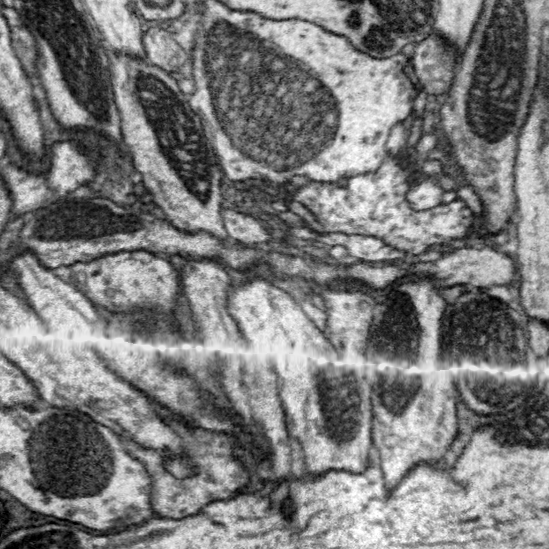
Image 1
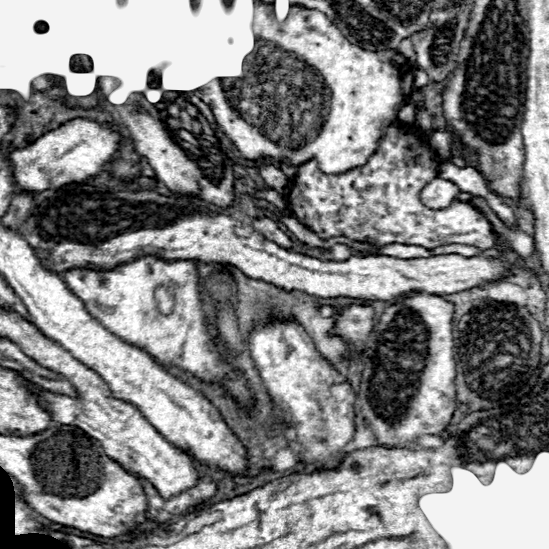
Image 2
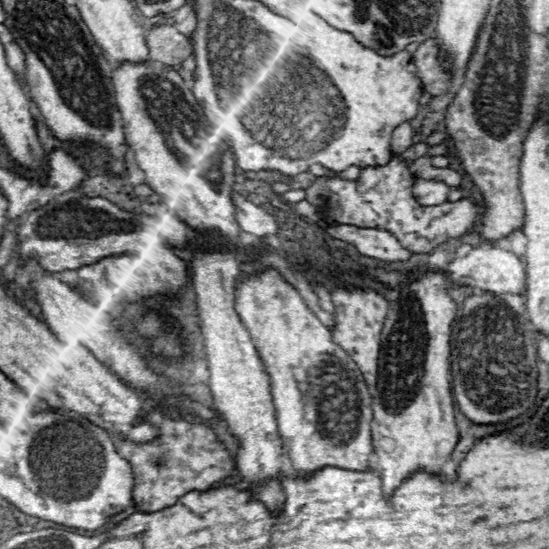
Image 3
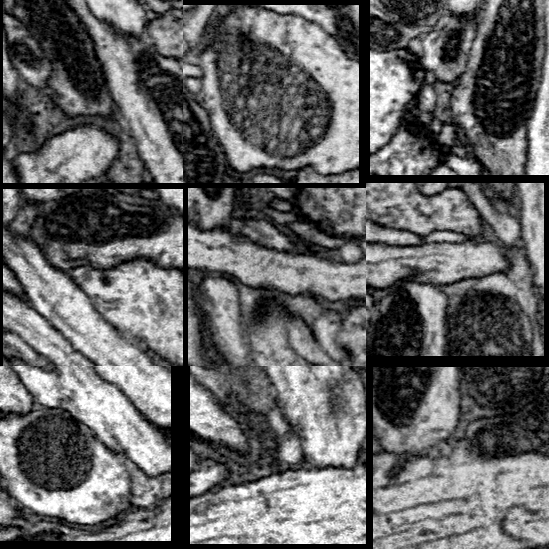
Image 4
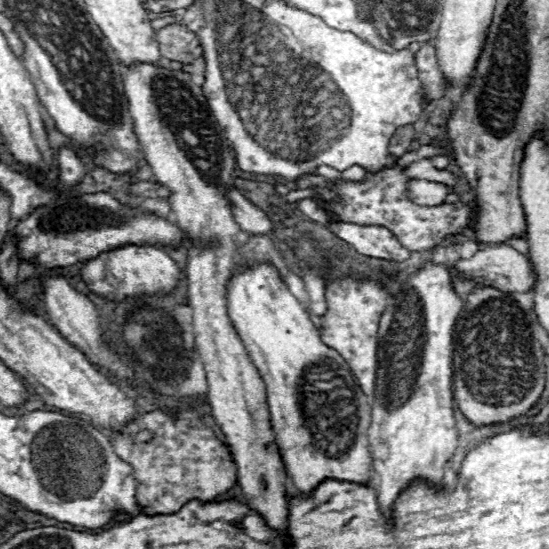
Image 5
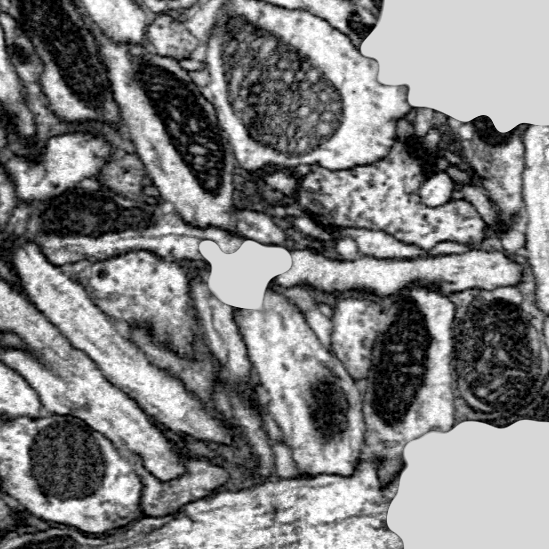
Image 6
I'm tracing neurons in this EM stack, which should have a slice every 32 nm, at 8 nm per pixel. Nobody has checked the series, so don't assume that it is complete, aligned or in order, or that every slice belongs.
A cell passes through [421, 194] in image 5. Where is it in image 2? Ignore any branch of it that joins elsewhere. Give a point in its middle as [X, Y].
[441, 192]

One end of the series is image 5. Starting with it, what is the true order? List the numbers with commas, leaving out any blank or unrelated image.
5, 3, 1, 6, 4, 2

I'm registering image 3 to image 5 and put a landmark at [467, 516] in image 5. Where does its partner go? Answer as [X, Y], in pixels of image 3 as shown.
[471, 517]

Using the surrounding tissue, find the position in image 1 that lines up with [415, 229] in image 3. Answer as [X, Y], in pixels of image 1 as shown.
[406, 233]

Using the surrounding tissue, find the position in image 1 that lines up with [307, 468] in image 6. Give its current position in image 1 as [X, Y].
[317, 463]

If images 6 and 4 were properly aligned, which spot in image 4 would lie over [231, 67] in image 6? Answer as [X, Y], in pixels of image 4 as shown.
[224, 72]

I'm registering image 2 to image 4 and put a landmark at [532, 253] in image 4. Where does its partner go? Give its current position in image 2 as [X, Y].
[544, 262]

